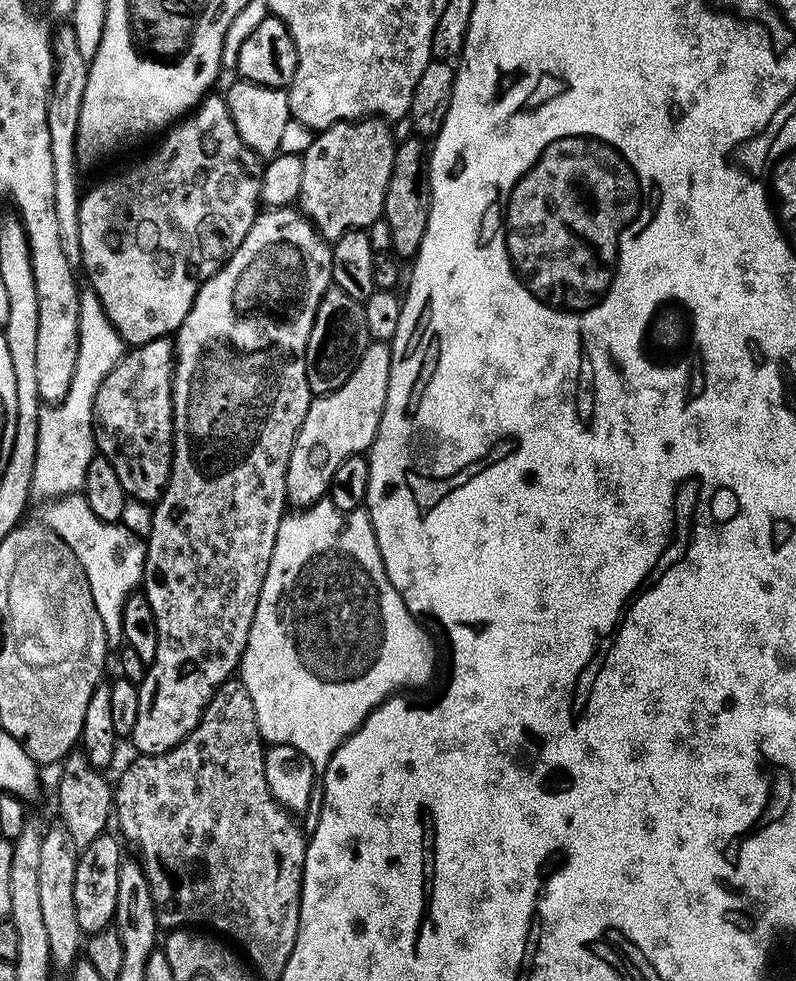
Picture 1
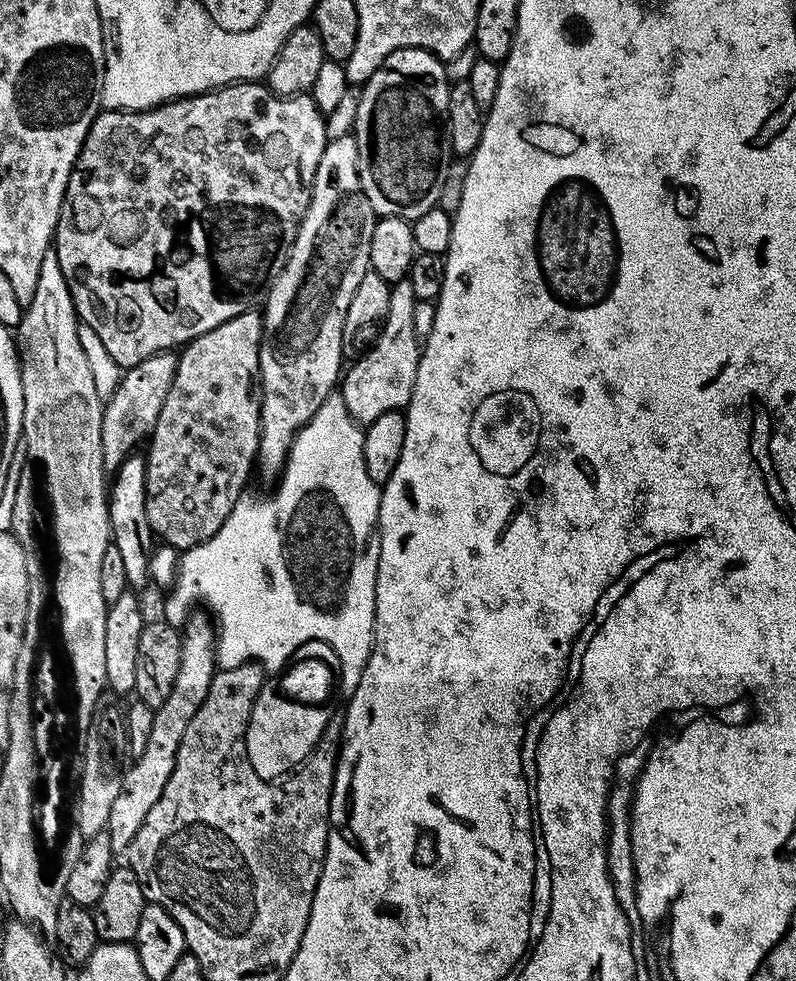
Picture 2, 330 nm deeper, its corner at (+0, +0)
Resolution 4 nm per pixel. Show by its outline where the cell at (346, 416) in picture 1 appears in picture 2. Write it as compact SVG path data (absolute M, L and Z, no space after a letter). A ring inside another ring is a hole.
M405 278L393 284L390 310L380 326L379 336L371 347L353 363L357 364L349 372L347 369L343 373L338 394L344 399L348 413L361 426L374 422L374 418L380 417L381 414L407 409L410 398L414 394L414 378L418 374L418 362L422 351L422 344L415 338L416 304L417 298L414 290L410 290L408 279Z

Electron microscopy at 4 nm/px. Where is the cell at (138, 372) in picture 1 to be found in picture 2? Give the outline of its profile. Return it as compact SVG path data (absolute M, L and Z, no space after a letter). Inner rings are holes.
M259 311L243 312L226 322L222 326L214 326L206 334L194 338L183 345L176 361L174 382L170 382L170 394L166 394L166 402L162 402L162 414L158 414L158 422L154 426L152 435L146 441L146 518L152 527L153 537L163 542L167 547L177 550L187 550L214 538L218 530L230 518L234 506L245 495L244 487L248 484L248 475L253 475L254 465L257 463L256 451L260 448L260 397L254 394L254 378L260 375L260 340L264 337L264 321Z

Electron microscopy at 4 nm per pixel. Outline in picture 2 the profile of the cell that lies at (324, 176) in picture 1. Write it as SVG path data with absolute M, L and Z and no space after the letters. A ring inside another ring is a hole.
M399 48L382 62L378 70L360 88L358 118L354 135L360 151L362 190L377 217L397 216L406 221L417 220L426 210L441 203L444 183L448 180L448 89L450 79L445 61L424 48Z

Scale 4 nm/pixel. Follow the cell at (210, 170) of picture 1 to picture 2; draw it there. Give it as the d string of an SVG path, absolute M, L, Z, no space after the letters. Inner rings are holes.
M264 82L226 84L211 92L169 100L167 104L147 108L144 112L101 110L96 115L68 179L56 223L54 247L58 254L58 266L62 266L62 274L66 274L66 286L70 286L77 317L87 331L89 328L100 339L105 354L120 370L138 366L138 362L156 352L179 349L194 338L214 330L214 326L222 326L222 322L238 314L253 311L261 303L268 287L286 266L286 258L310 206L314 174L329 141L325 119L325 113L317 110L311 95L275 96Z

